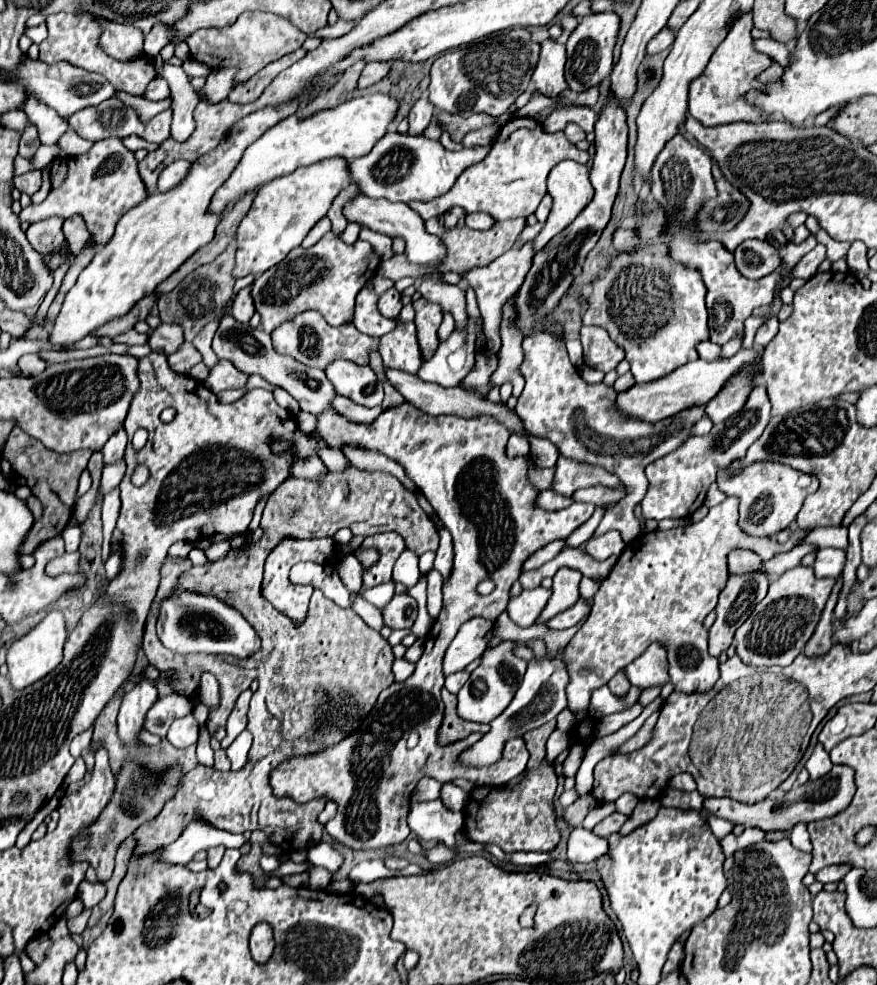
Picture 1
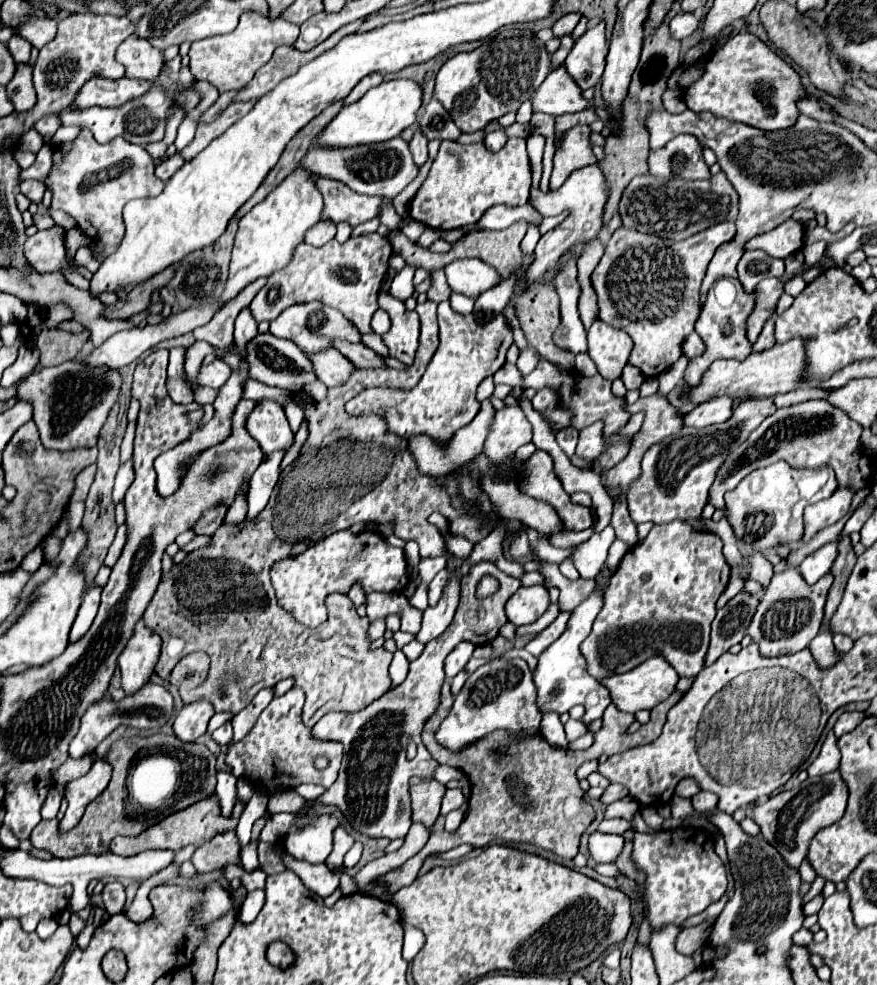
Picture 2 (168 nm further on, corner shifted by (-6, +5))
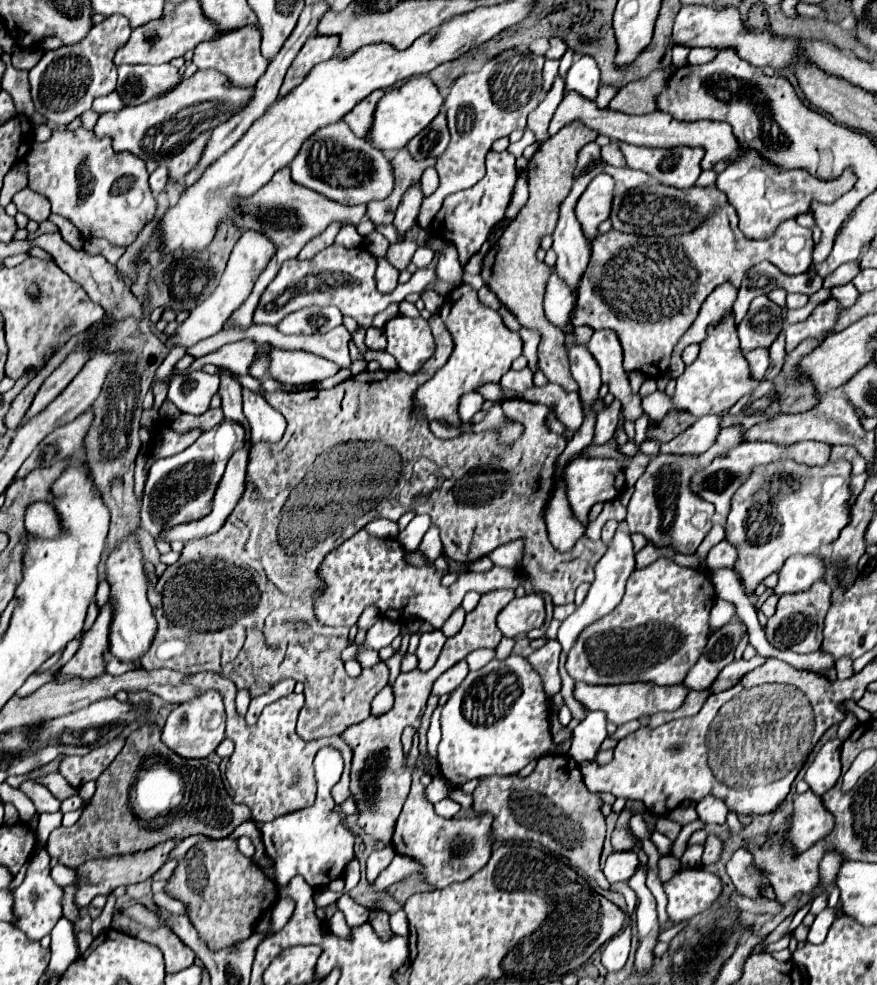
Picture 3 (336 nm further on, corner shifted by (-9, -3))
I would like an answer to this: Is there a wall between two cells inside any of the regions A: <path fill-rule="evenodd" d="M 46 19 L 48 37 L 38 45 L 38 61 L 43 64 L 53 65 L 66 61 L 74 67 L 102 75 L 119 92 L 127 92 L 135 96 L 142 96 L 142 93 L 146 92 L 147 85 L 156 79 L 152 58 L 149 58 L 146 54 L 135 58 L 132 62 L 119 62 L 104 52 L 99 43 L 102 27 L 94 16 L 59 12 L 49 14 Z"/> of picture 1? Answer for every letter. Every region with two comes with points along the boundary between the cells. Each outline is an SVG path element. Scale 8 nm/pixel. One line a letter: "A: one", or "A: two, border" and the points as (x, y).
A: one

